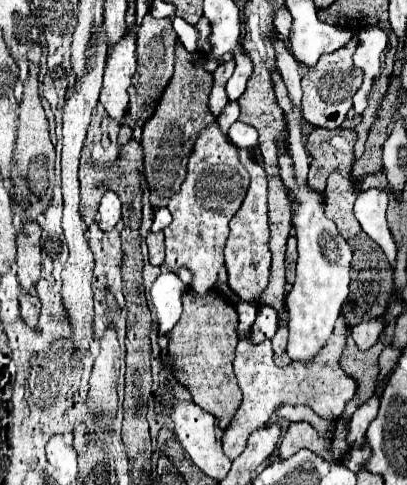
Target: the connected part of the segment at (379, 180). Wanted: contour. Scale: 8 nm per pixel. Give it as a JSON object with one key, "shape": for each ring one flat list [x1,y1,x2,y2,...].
{"shape":[[377,172,377,174,373,174,373,176,365,176,361,182,353,182,353,184,355,184,357,192,367,190,367,188,385,188,385,190,389,192,389,184,387,184,383,172]]}

